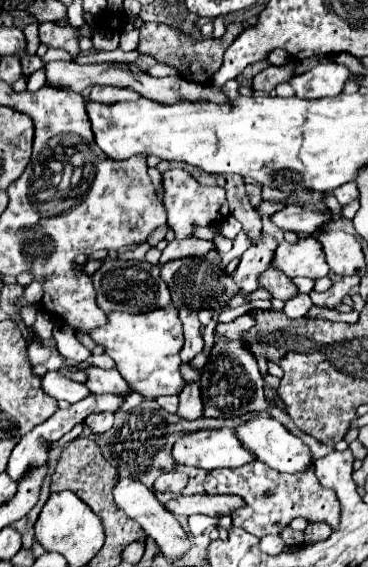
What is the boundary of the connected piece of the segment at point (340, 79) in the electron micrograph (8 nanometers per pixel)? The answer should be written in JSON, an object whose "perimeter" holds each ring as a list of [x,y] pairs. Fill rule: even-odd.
{"perimeter":[[[319,63],[317,67],[295,75],[289,85],[293,87],[295,95],[301,99],[321,99],[321,97],[335,97],[341,93],[345,81],[349,77],[349,69],[339,63]]]}

